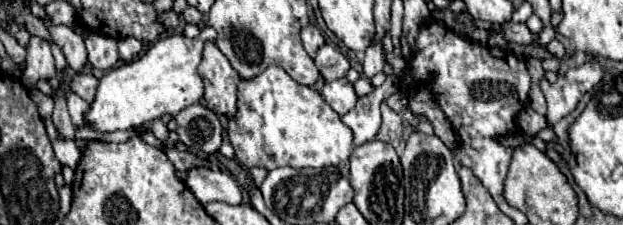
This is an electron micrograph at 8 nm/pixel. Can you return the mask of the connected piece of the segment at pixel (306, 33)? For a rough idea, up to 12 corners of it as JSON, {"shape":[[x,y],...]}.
{"shape":[[316,26],[302,28],[302,44],[314,58],[324,42]]}

